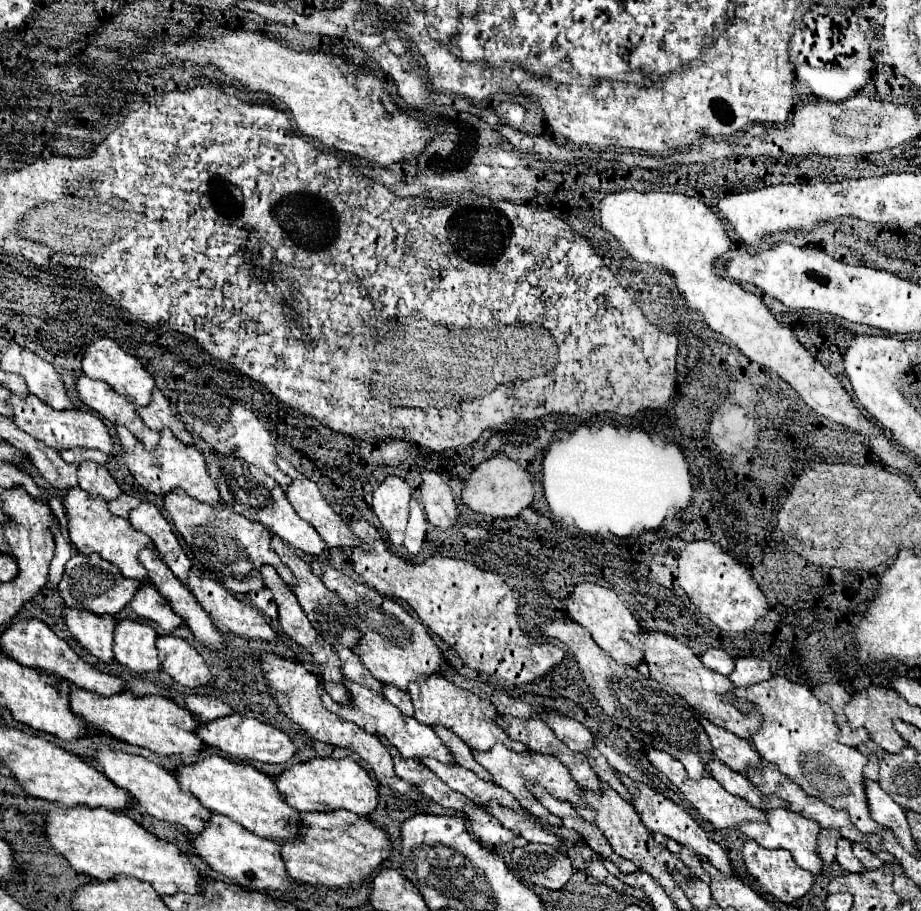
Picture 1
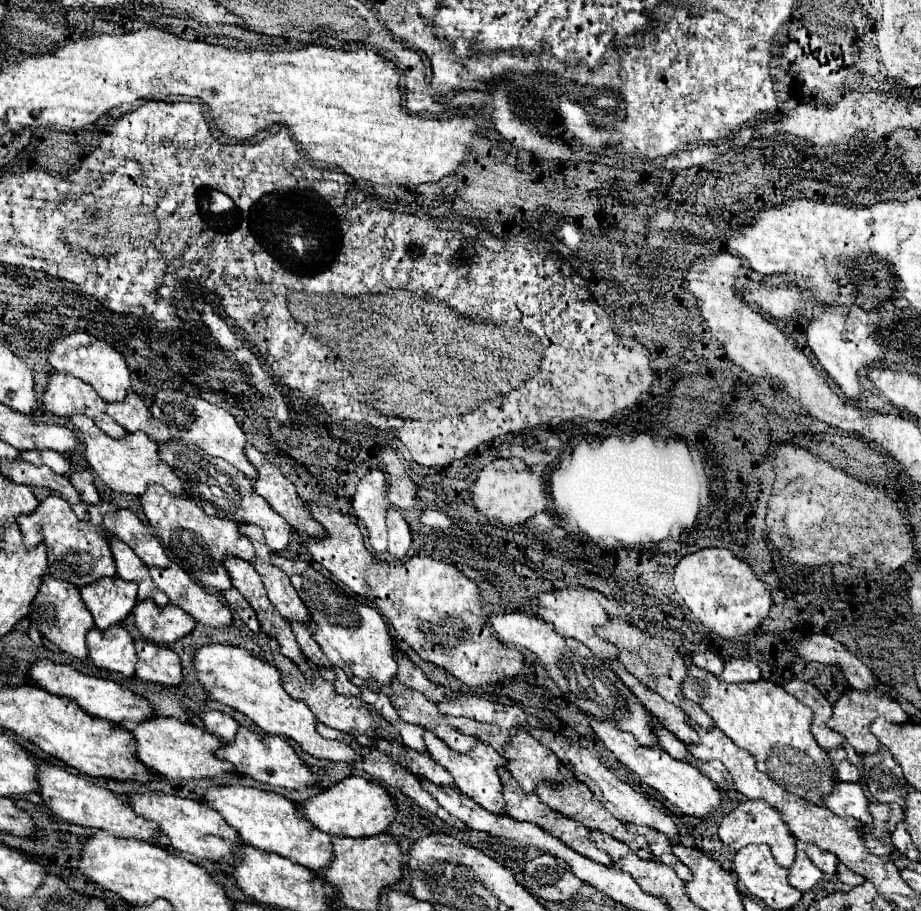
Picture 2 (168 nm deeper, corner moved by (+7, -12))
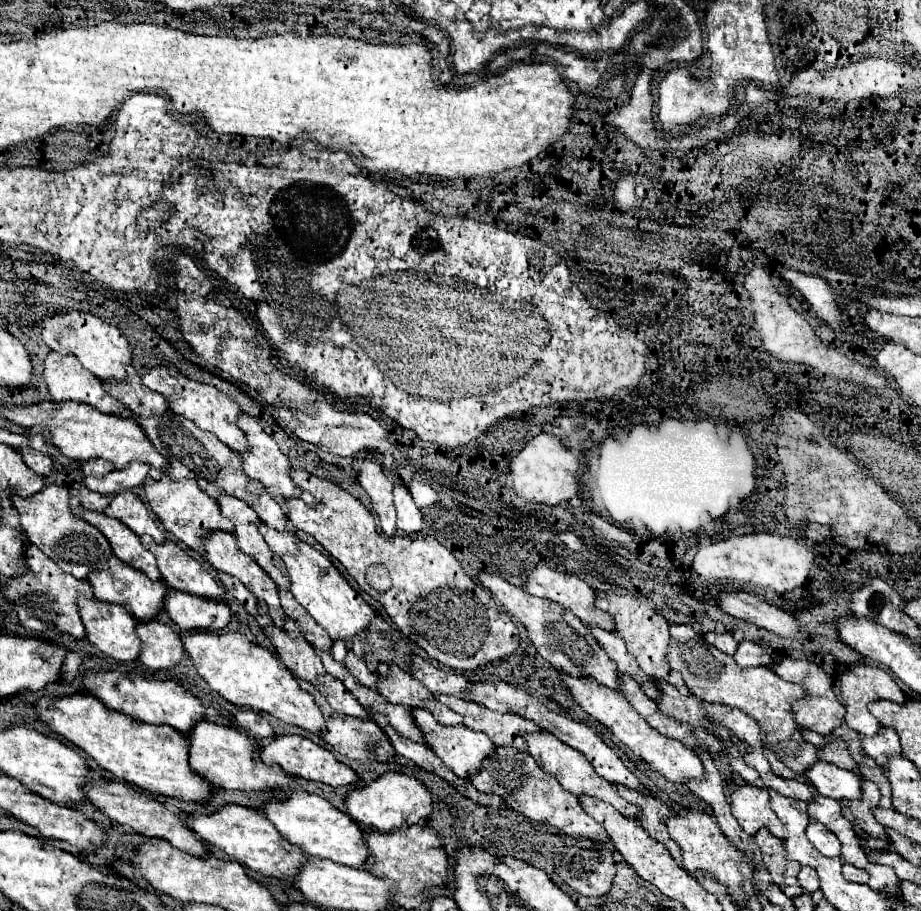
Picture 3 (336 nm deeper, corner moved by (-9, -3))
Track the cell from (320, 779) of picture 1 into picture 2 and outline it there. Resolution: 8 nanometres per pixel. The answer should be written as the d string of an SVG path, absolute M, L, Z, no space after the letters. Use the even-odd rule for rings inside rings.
M360 776L344 778L340 784L332 786L330 790L300 804L300 810L308 816L308 820L320 832L326 832L332 836L370 838L370 836L382 834L396 818L396 802L388 794L388 790L376 782L368 782Z

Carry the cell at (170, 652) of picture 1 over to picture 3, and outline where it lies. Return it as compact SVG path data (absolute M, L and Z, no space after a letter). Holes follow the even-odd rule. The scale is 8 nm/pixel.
M160 621L140 623L138 635L142 639L142 653L138 661L148 669L176 667L186 659L186 649L180 635L176 635L168 625Z

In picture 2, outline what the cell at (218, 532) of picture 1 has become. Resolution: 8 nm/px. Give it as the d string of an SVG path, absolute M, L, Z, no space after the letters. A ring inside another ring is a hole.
M160 486L148 488L144 496L138 496L142 504L142 512L152 526L152 534L160 538L160 542L168 548L170 558L182 564L182 568L204 588L212 592L232 590L232 582L222 566L226 556L236 556L244 560L252 560L252 542L238 534L236 522L222 520L216 516L208 516L194 500L184 496L172 496Z

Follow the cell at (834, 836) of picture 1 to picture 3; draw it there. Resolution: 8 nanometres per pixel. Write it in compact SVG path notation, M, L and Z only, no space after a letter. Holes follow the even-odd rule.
M802 867L798 873L798 883L804 887L806 893L814 893L820 889L820 879L812 867Z

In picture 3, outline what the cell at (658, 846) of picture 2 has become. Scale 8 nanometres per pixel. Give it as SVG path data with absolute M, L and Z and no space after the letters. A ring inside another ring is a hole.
M618 787L620 793L626 795L626 799L634 801L636 805L642 807L642 819L640 819L640 825L652 835L652 839L664 843L668 849L670 849L670 855L674 857L674 861L678 865L682 865L682 851L678 847L678 843L668 835L668 829L666 825L662 823L662 819L666 817L672 817L670 809L666 803L662 803L656 795L640 795L638 791L628 791L628 787Z

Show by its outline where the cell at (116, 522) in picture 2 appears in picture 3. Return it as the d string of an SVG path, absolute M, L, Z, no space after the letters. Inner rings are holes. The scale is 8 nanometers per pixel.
M124 491L118 493L110 505L104 511L110 517L116 517L118 521L126 523L126 527L130 527L136 535L150 535L156 539L156 543L164 543L166 535L164 531L158 527L158 523L152 519L146 503L132 491Z

